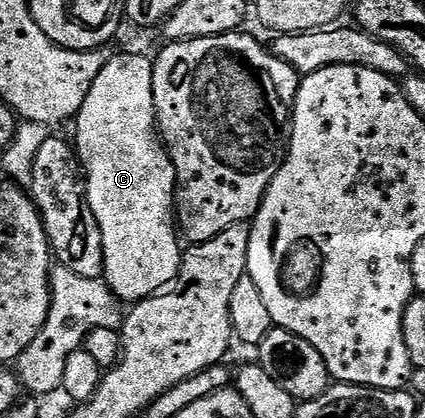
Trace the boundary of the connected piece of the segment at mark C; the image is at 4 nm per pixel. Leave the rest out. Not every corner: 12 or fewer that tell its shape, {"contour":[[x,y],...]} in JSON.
{"contour":[[110,55],[75,117],[122,302],[181,268],[153,60]]}

